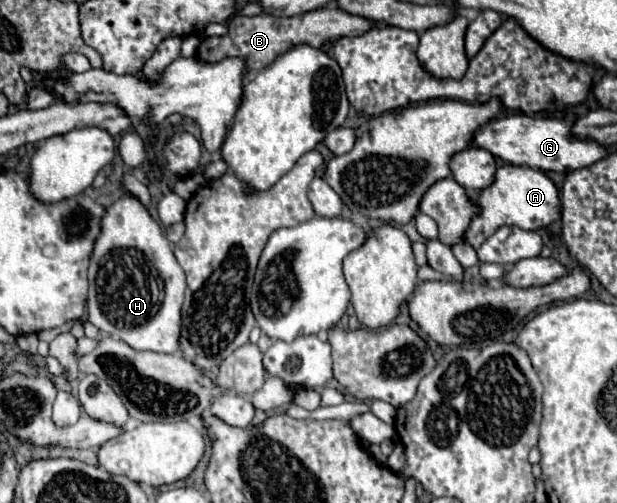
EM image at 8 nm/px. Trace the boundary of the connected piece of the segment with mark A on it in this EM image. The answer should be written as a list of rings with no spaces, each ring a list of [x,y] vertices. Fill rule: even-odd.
[[[502,165],[496,171],[496,181],[488,189],[484,189],[474,201],[480,207],[480,215],[474,217],[470,229],[466,231],[466,237],[464,237],[474,249],[478,249],[490,235],[494,235],[494,231],[498,227],[504,227],[504,225],[516,225],[520,229],[536,231],[536,229],[550,227],[552,223],[560,221],[558,187],[540,169]]]

